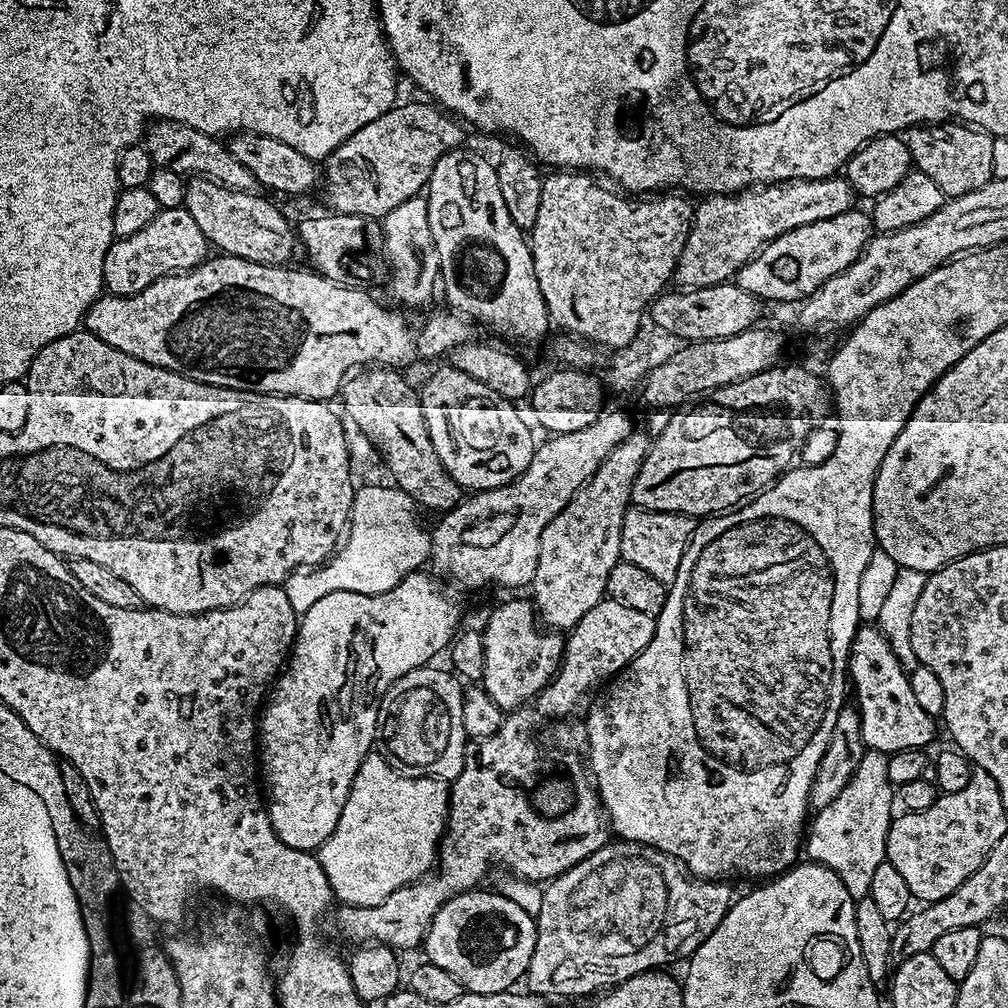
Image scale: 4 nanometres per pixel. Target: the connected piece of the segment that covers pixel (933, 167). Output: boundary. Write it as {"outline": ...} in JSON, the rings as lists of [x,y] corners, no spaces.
{"outline":[[[963,122],[917,124],[916,127],[907,129],[906,139],[915,171],[926,174],[927,178],[930,178],[938,186],[939,190],[944,192],[945,197],[951,198],[962,194],[970,194],[974,190],[986,186],[994,179],[995,139],[989,132],[985,132],[983,128]]]}

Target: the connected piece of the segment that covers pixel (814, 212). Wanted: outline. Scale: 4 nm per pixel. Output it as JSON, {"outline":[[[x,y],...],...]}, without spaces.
{"outline":[[[839,175],[824,180],[789,180],[782,184],[753,186],[723,196],[705,195],[701,199],[704,201],[695,205],[694,223],[678,258],[675,283],[685,289],[729,283],[768,241],[790,230],[798,230],[798,226],[853,211],[852,199],[851,184]]]}

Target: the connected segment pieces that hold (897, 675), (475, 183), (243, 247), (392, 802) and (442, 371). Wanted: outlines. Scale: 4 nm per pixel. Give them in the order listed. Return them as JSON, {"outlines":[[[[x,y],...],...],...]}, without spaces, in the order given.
{"outlines":[[[[861,626],[856,629],[852,650],[848,654],[847,679],[856,691],[855,707],[860,710],[862,738],[865,749],[891,754],[899,748],[927,749],[936,736],[937,721],[914,699],[910,690],[909,673],[900,665],[890,642],[879,627]]],[[[461,146],[444,152],[432,168],[426,189],[430,238],[434,238],[440,267],[439,287],[442,292],[444,288],[444,296],[448,299],[447,307],[469,321],[477,320],[482,327],[489,328],[500,336],[509,336],[512,340],[540,340],[544,331],[550,328],[550,321],[542,290],[538,290],[529,241],[506,210],[501,187],[498,186],[497,165],[466,149],[467,147]]],[[[193,176],[184,185],[182,207],[194,218],[198,230],[207,238],[213,249],[225,256],[246,258],[259,264],[284,266],[289,263],[292,251],[297,251],[298,236],[288,220],[267,200],[256,192],[243,192],[222,186],[204,176]]],[[[369,754],[362,762],[358,774],[354,774],[354,782],[350,786],[346,806],[342,806],[342,814],[338,818],[338,826],[334,830],[334,834],[330,834],[330,838],[326,838],[326,842],[320,845],[318,849],[318,859],[322,870],[326,870],[326,878],[332,887],[333,897],[344,904],[373,908],[382,902],[386,902],[386,898],[390,898],[390,894],[394,894],[394,890],[411,884],[412,881],[419,880],[421,876],[425,875],[438,859],[440,838],[444,834],[448,818],[448,790],[449,785],[443,780],[435,780],[432,776],[407,776],[391,768],[386,762],[386,758],[382,758],[378,754]]],[[[451,366],[440,368],[428,381],[425,382],[424,388],[419,389],[420,405],[422,406],[422,418],[426,418],[426,430],[430,434],[430,442],[434,442],[434,450],[438,452],[438,458],[442,462],[442,466],[446,466],[446,470],[450,474],[450,478],[454,478],[454,482],[458,482],[461,489],[471,490],[472,492],[489,492],[491,488],[498,486],[506,486],[510,481],[518,479],[526,470],[526,466],[530,466],[532,456],[536,453],[537,441],[532,440],[532,432],[528,429],[526,421],[520,417],[520,412],[515,403],[506,398],[502,398],[498,394],[494,394],[494,390],[490,390],[490,386],[482,386],[482,382],[478,382],[476,378],[470,378],[470,374],[462,374],[462,370]]]]}

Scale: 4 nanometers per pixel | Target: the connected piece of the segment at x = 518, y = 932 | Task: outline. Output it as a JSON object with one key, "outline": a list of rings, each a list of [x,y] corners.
{"outline":[[[498,890],[484,891],[463,892],[447,900],[438,910],[438,914],[434,914],[422,949],[428,956],[428,963],[442,966],[442,970],[454,974],[465,992],[498,994],[509,991],[515,985],[512,983],[527,973],[530,958],[534,954],[536,922],[533,916],[522,910],[522,906],[518,906],[518,902],[510,902],[510,898],[506,898]]]}

